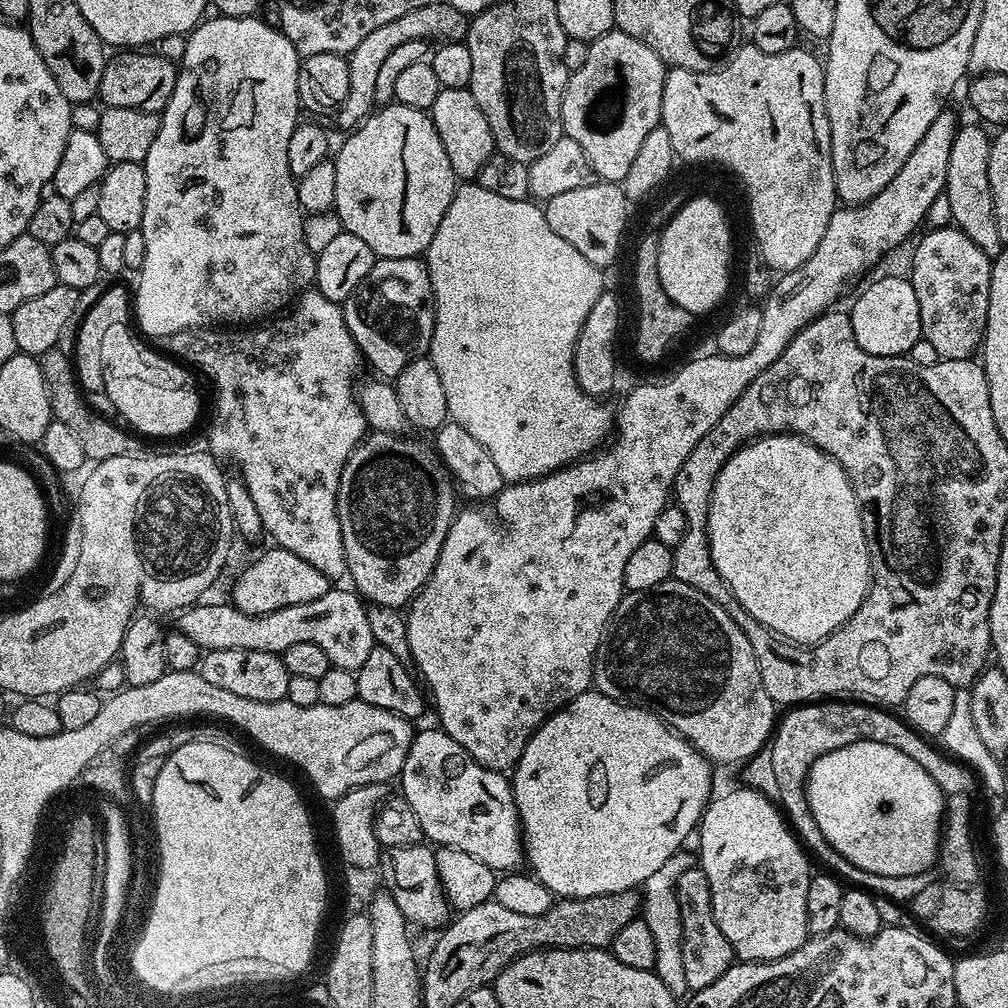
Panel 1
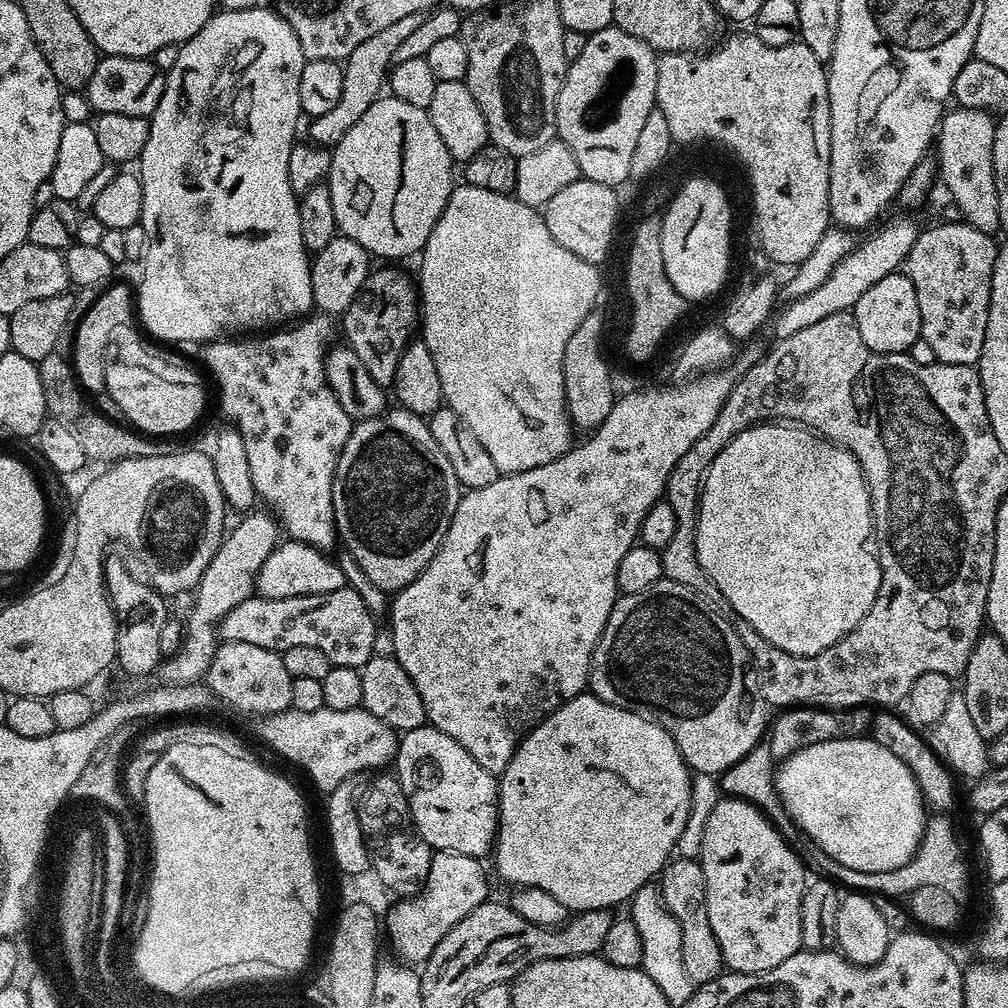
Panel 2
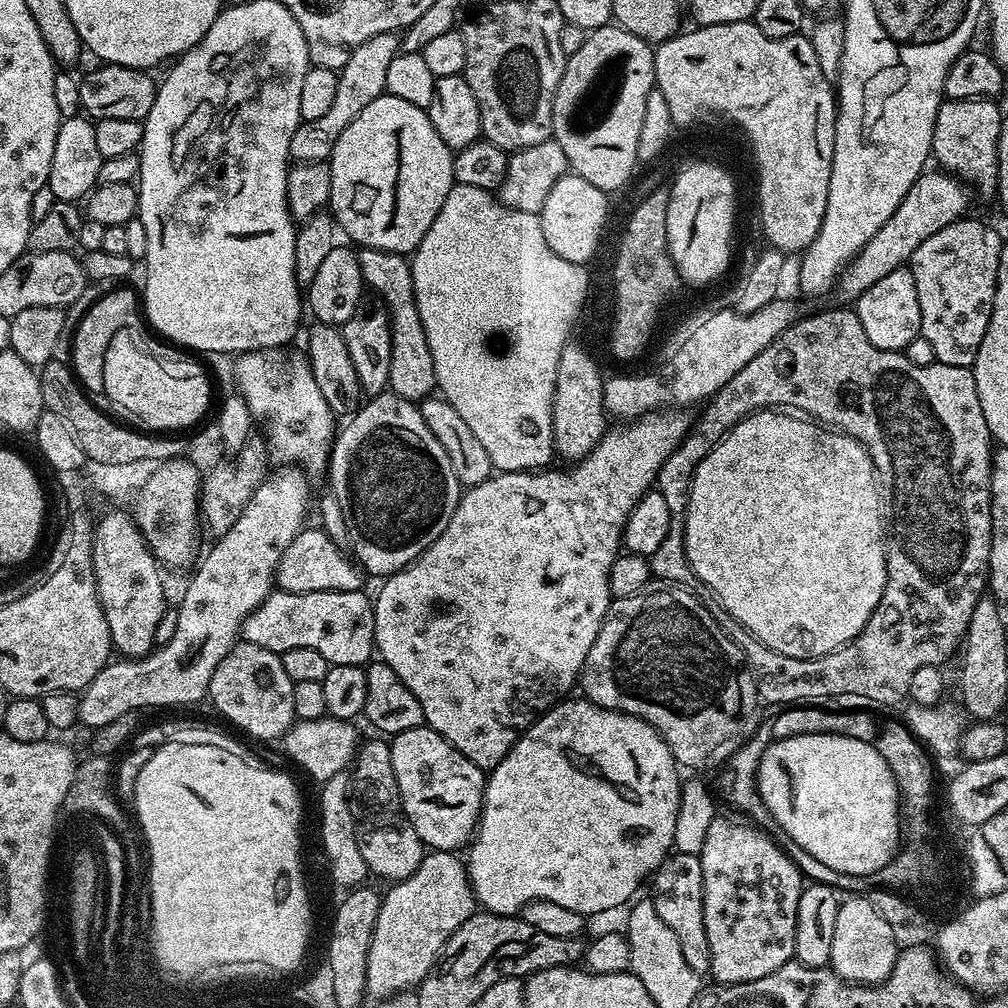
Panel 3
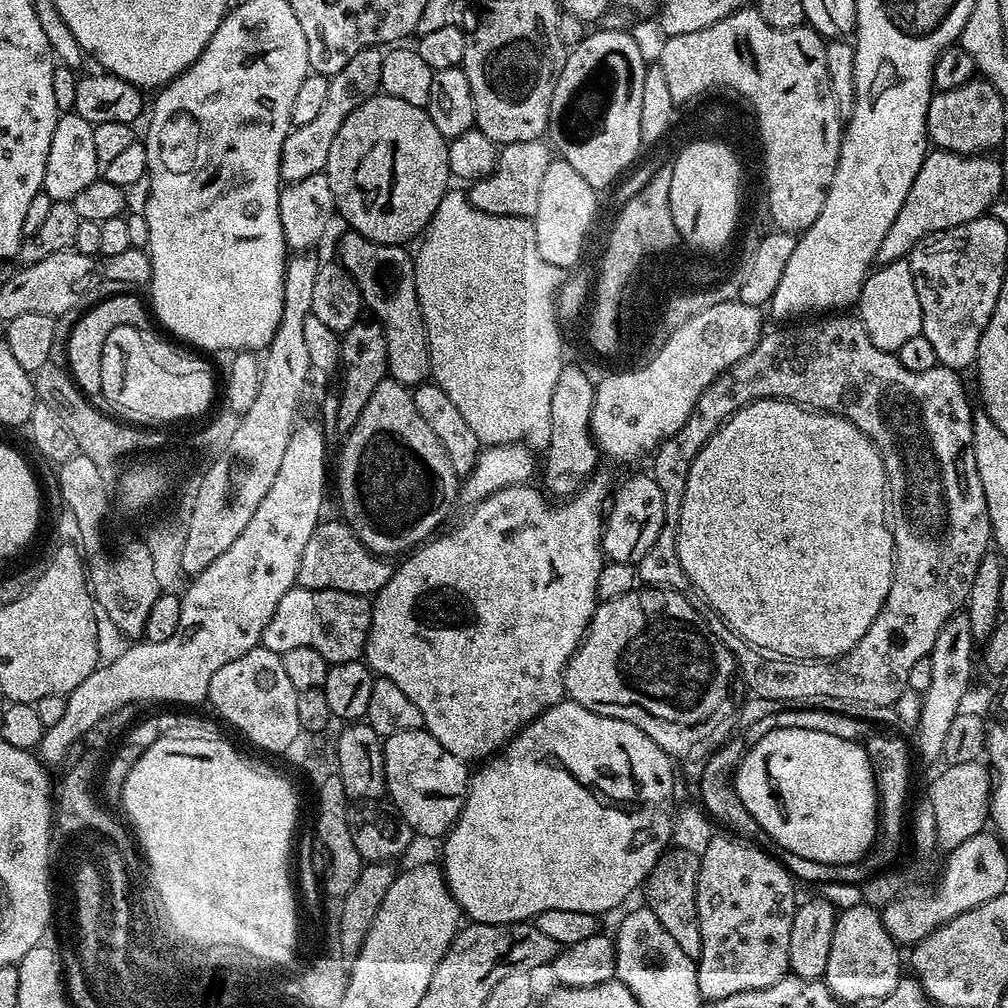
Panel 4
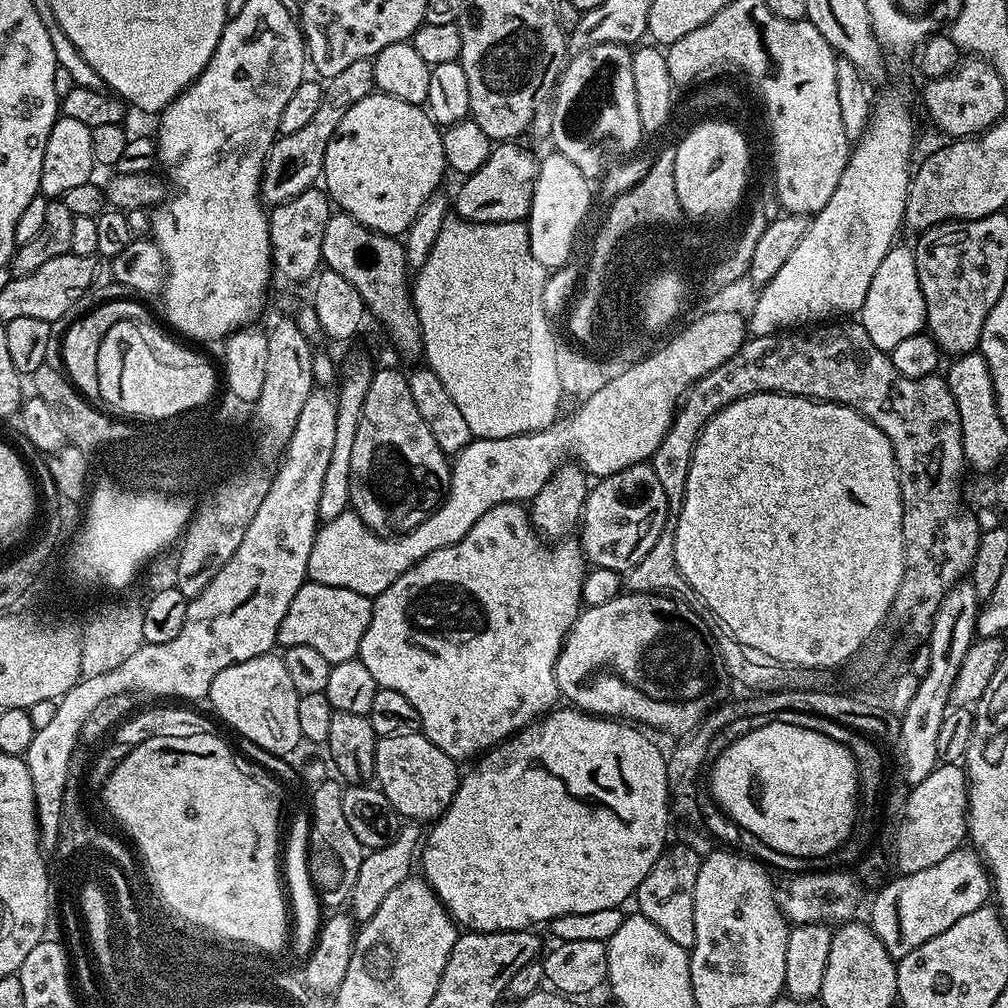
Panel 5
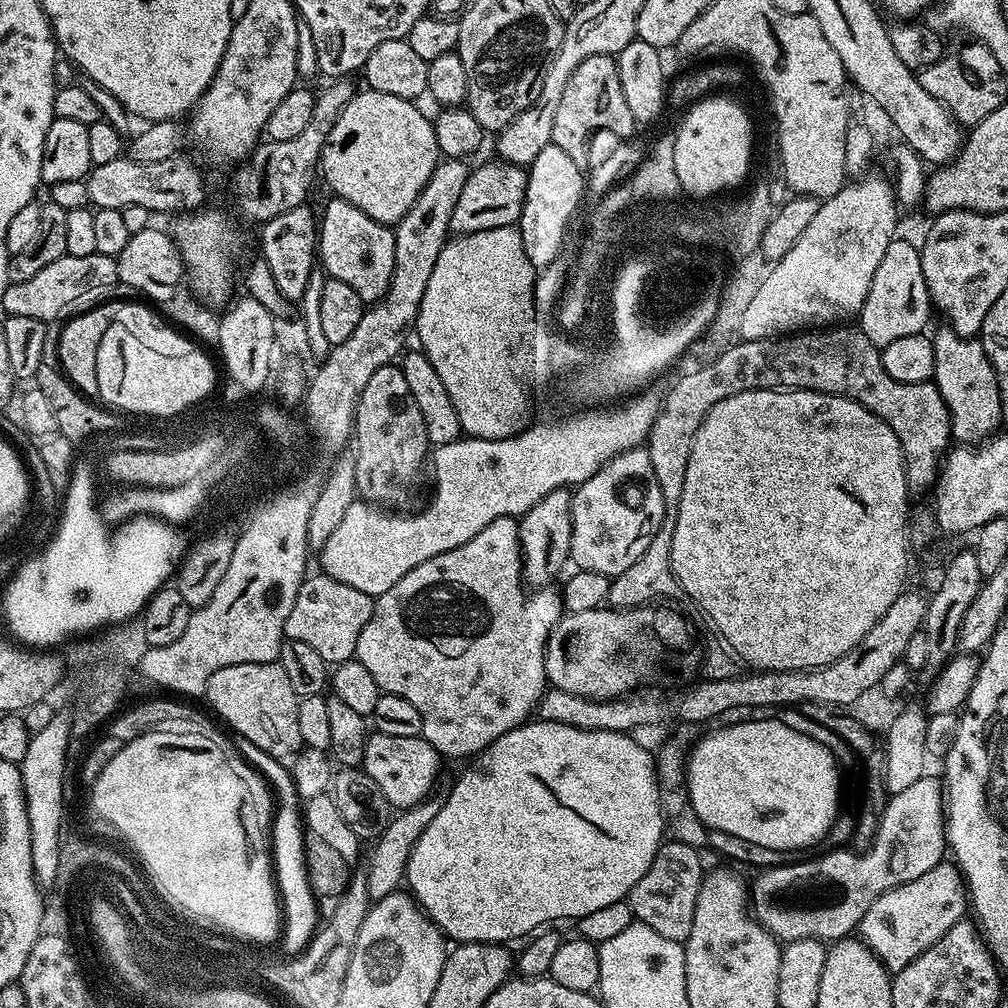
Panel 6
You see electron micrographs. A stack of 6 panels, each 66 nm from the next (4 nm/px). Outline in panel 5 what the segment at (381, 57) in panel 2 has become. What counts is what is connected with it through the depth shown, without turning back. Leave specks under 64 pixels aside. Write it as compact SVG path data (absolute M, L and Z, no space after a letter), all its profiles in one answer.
M359 60L346 66L346 70L330 77L323 89L322 102L318 102L318 114L310 118L310 123L302 126L302 130L294 130L294 134L277 135L272 141L272 148L264 157L264 176L260 180L260 194L265 205L275 206L286 202L313 187L321 179L326 146L330 146L330 138L334 138L338 122L342 122L346 110L350 110L354 102L362 102L362 98L371 96L374 91L371 60Z

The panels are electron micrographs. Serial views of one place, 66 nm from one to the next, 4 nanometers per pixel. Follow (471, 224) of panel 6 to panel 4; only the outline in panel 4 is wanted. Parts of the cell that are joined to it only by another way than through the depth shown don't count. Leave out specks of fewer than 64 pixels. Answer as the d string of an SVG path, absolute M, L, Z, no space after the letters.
M543 139L503 145L496 157L496 169L486 178L475 181L469 187L472 189L467 189L467 198L472 205L486 214L535 217L542 178L553 159L553 149Z

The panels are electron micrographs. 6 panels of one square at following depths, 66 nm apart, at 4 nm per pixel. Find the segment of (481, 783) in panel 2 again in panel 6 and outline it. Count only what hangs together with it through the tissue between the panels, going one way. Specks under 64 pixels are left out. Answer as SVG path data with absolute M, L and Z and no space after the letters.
M373 731L364 744L362 771L374 778L378 790L388 799L393 809L413 808L415 804L431 795L440 772L442 757L426 742L423 735L398 738L394 734Z

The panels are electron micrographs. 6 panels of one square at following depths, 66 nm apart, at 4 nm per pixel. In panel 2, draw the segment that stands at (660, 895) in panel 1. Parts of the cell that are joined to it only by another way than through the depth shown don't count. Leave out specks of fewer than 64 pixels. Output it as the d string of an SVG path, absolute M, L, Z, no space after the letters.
M647 884L639 888L632 897L628 911L629 917L636 924L642 938L642 960L640 967L646 975L666 994L673 1006L682 1006L691 997L694 985L690 974L686 974L686 966L682 966L682 930L677 919L661 902L659 887Z

